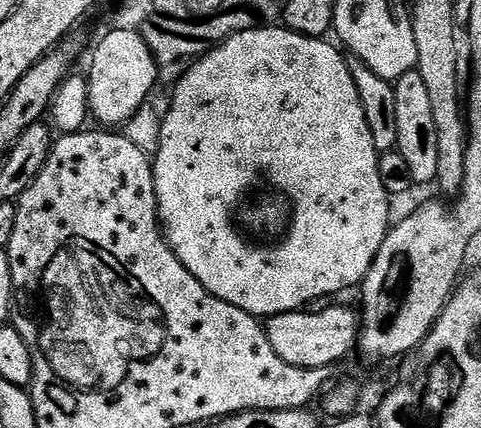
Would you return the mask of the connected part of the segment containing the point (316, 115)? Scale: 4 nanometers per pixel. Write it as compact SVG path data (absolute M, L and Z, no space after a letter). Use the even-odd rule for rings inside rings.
M256 27L249 31L241 31L229 39L218 42L214 47L208 48L207 53L200 59L186 67L186 72L179 80L174 83L173 90L175 94L171 97L171 106L168 107L167 113L162 114L163 126L161 127L161 143L157 151L153 154L153 168L155 170L155 190L157 191L157 203L159 204L159 219L162 228L165 230L165 236L171 242L171 250L174 253L182 255L183 263L187 270L197 278L200 283L209 290L214 297L221 299L225 303L233 303L233 307L241 307L249 315L257 319L266 319L276 317L282 313L294 313L302 310L310 301L315 301L318 297L331 297L338 287L339 281L347 289L362 286L365 275L377 259L377 251L381 251L381 243L387 237L387 231L393 224L391 218L391 201L392 198L385 191L381 183L381 173L379 171L379 152L373 147L373 135L369 132L369 123L365 123L365 107L361 107L361 95L357 95L357 83L353 83L353 75L347 66L347 57L341 52L338 44L330 45L330 40L322 37L306 37L300 33L295 33L286 27Z

